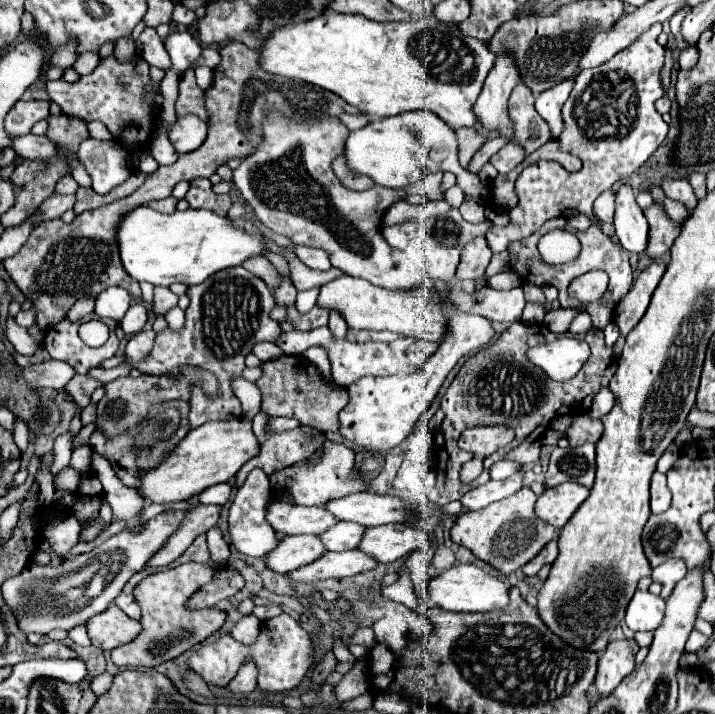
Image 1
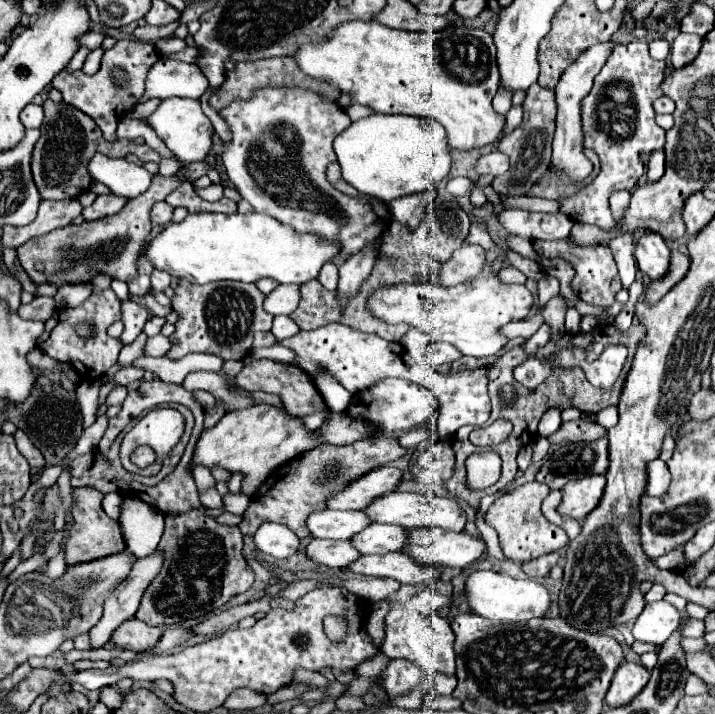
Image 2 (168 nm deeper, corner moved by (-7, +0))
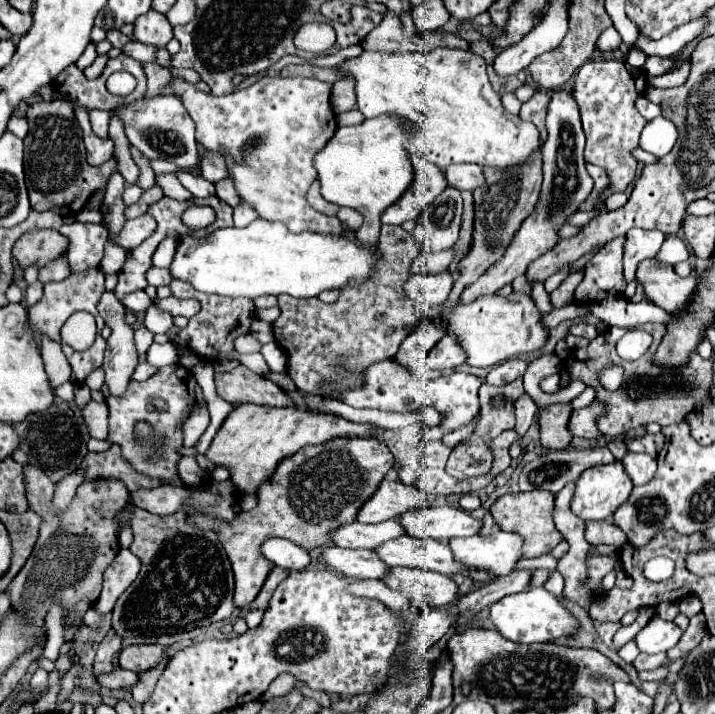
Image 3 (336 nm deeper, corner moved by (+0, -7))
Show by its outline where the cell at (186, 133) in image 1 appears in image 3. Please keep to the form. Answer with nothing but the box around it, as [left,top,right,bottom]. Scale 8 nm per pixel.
[111,95,199,169]

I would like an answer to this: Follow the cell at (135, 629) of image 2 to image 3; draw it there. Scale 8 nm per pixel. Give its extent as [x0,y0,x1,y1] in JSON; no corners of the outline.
[119,645,165,673]

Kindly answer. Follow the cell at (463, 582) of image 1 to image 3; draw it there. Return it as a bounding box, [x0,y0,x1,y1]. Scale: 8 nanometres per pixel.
[491,587,579,643]

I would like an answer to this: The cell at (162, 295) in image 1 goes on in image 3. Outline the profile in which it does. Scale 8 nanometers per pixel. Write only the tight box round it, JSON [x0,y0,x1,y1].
[147,267,173,287]

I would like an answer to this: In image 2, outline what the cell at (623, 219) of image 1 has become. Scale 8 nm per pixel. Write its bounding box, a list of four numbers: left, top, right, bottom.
[634,230,670,280]

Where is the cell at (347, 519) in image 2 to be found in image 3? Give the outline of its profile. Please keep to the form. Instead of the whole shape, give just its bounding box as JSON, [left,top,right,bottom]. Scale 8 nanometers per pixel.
[331,521,405,549]

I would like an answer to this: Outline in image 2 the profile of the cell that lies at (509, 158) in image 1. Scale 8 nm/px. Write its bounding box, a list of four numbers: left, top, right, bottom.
[476,150,510,176]

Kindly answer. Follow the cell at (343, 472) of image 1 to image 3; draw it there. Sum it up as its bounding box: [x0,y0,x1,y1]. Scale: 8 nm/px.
[357,481,429,523]

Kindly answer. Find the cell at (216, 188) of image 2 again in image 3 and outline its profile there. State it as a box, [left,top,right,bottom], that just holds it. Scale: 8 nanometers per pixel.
[155,173,193,201]

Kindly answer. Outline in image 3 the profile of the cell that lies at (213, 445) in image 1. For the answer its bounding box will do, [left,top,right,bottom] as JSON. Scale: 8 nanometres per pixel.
[207,403,375,495]

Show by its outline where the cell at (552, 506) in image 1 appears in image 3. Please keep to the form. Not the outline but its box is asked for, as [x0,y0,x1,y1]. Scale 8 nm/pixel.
[571,461,633,519]

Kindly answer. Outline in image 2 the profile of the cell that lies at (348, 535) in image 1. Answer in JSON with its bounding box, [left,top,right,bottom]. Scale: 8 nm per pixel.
[350,524,406,554]

